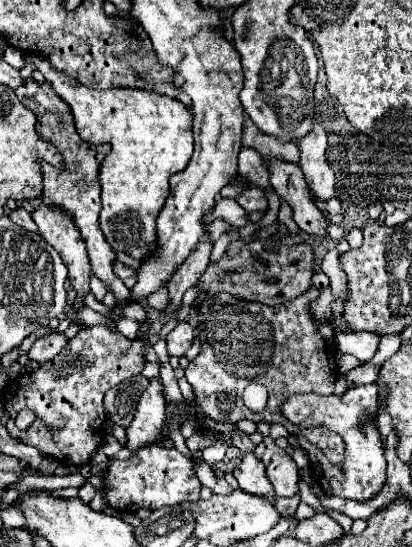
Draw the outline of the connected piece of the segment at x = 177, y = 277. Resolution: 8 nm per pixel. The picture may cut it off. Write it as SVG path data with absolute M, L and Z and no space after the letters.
M205 232L201 236L199 248L179 266L179 270L171 276L169 280L169 296L171 296L171 306L167 310L163 310L163 316L173 316L173 312L177 310L177 306L181 304L181 298L185 294L187 288L193 288L195 282L199 280L201 272L205 272L207 264L209 264L209 256L213 250L213 238L209 236L209 232Z

